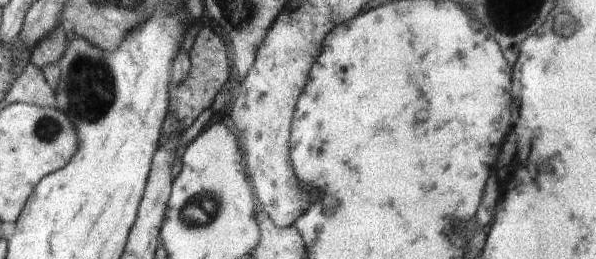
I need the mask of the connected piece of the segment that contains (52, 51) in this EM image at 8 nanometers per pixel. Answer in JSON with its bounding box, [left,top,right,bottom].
[31,21,70,69]

